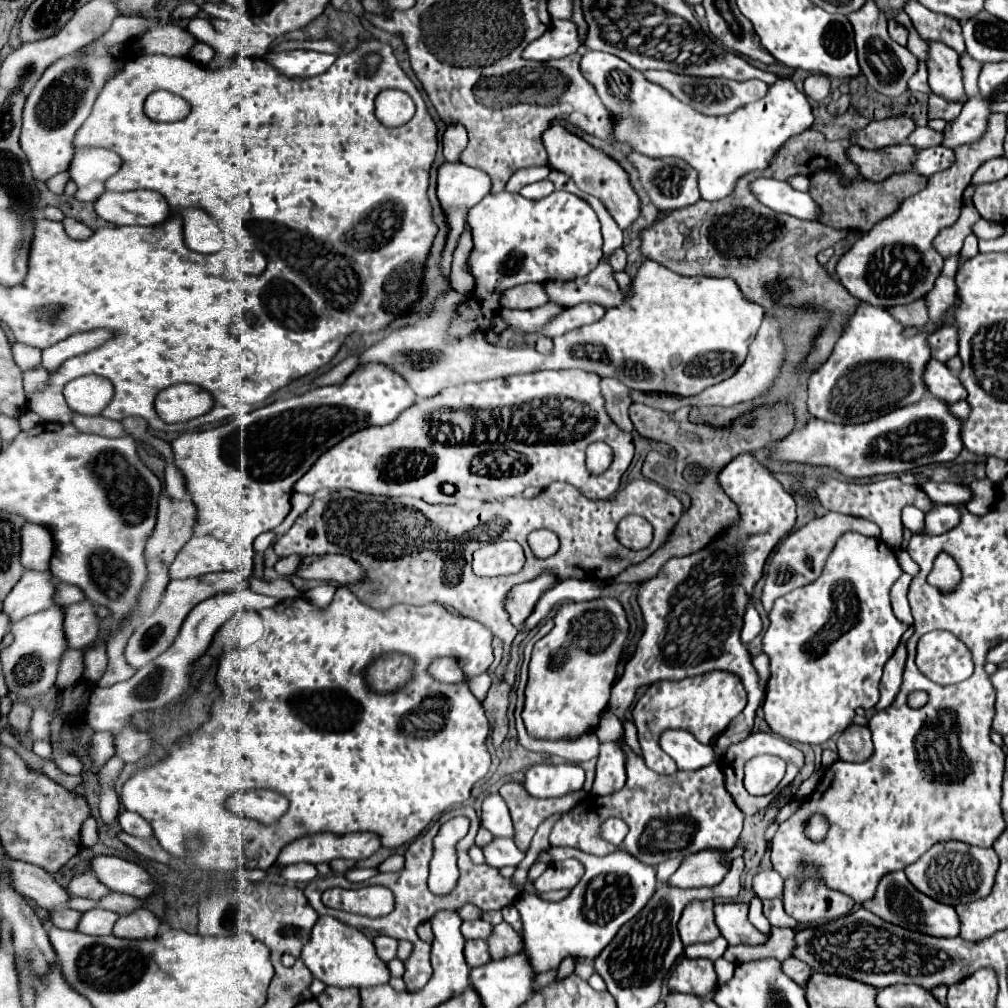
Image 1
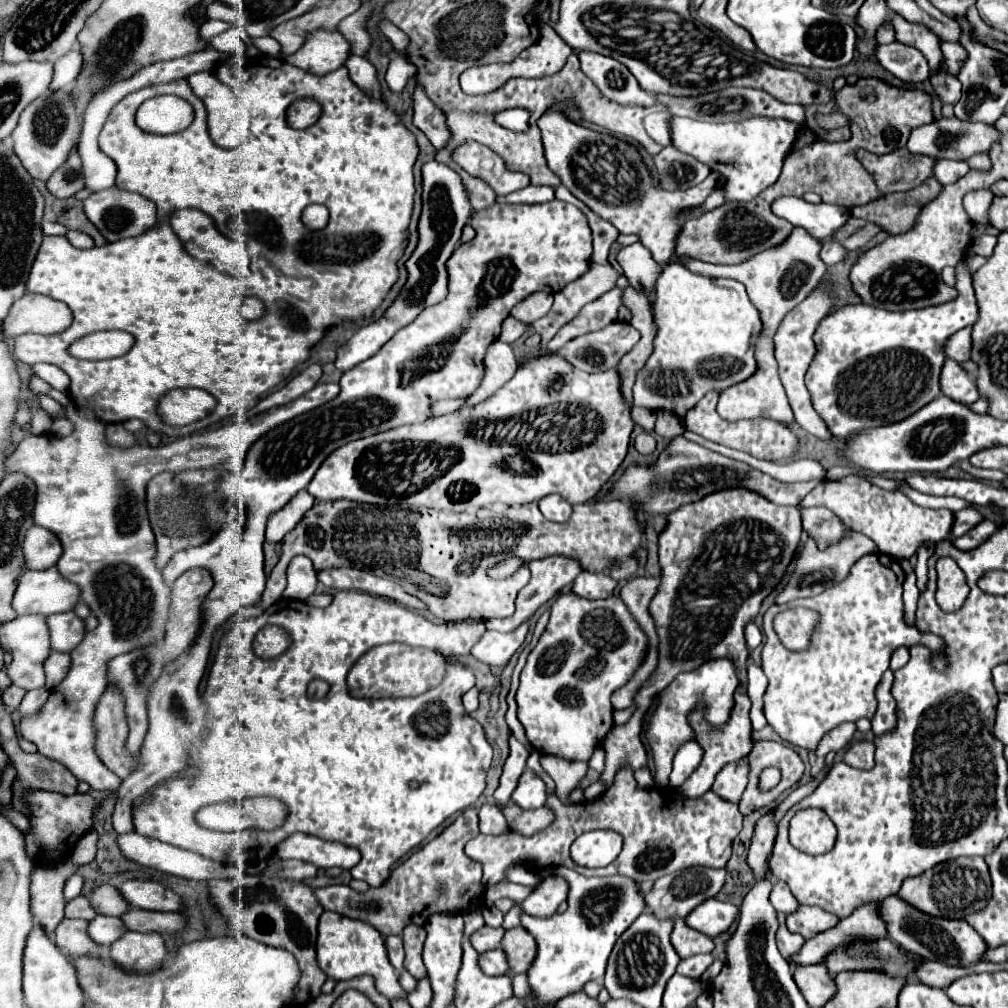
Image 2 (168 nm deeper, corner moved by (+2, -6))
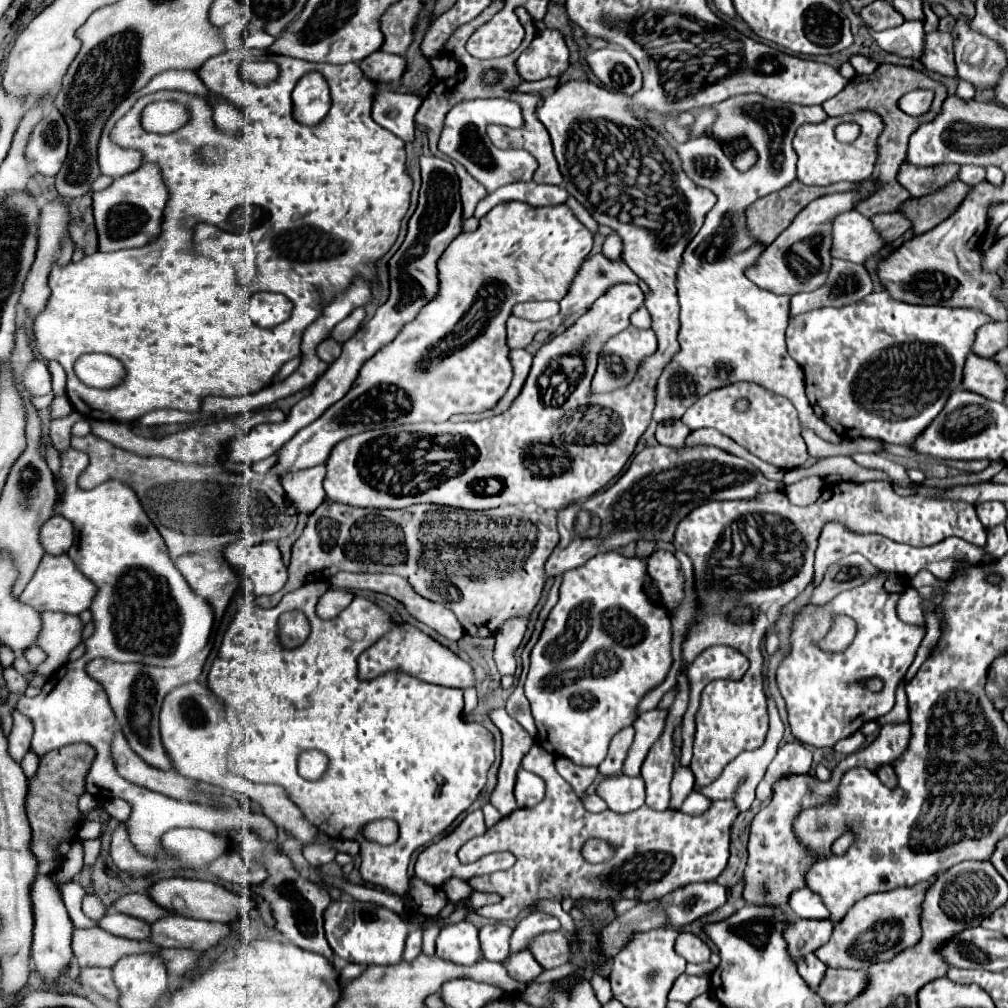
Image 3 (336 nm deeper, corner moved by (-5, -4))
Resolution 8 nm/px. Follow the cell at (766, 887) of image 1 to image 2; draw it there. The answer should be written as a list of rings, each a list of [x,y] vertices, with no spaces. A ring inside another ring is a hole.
[[[777,881],[769,893],[769,901],[777,911],[783,913],[793,913],[793,909],[797,909],[797,899],[789,893],[789,887],[783,881]]]

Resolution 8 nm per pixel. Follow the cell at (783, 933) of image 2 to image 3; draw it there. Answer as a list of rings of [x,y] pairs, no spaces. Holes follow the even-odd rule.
[[[808,955],[808,959],[804,959],[804,963],[800,963],[798,973],[808,983],[808,987],[816,991],[826,975],[826,969],[828,967],[824,963],[820,963],[820,959],[816,959],[816,955]]]

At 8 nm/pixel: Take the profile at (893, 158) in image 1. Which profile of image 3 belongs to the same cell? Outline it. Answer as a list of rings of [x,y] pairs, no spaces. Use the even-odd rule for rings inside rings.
[[[902,163],[902,169],[898,173],[898,181],[902,187],[910,191],[912,197],[924,197],[928,193],[938,191],[940,187],[946,187],[958,177],[960,167],[956,165],[944,165],[944,167],[908,167],[908,163]]]

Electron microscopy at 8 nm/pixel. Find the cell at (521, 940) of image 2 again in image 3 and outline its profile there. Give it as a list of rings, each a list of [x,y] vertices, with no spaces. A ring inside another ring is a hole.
[[[552,931],[540,935],[536,943],[532,943],[530,953],[544,969],[554,969],[558,965],[568,963],[570,959],[570,941],[562,931]]]

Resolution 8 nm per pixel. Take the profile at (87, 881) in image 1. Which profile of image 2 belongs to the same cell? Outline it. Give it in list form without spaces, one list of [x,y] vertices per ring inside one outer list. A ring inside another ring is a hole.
[[[103,883],[103,885],[99,885],[97,889],[93,889],[91,891],[91,905],[93,905],[93,909],[97,911],[97,913],[101,913],[101,915],[121,915],[125,909],[129,909],[129,905],[127,905],[127,901],[119,895],[119,891],[113,887],[113,885],[109,885],[109,883]]]

